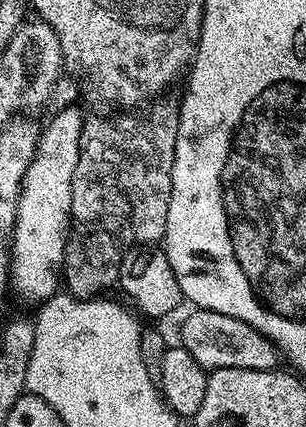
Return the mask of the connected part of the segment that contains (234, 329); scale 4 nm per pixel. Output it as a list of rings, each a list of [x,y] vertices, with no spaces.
[[[198,307],[190,310],[192,313],[183,321],[179,329],[181,348],[189,351],[197,363],[208,371],[212,369],[256,369],[265,371],[276,368],[281,361],[281,354],[272,341],[261,331],[249,327],[249,323],[241,323],[241,319],[233,319],[233,315],[221,315],[217,311],[209,311]]]

